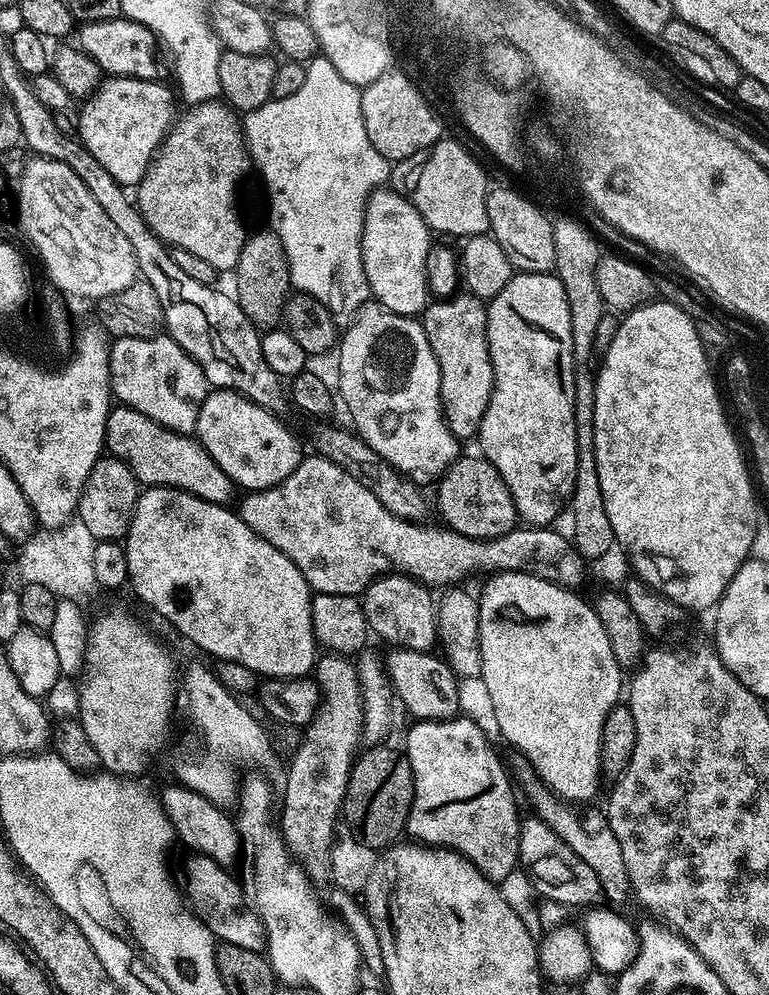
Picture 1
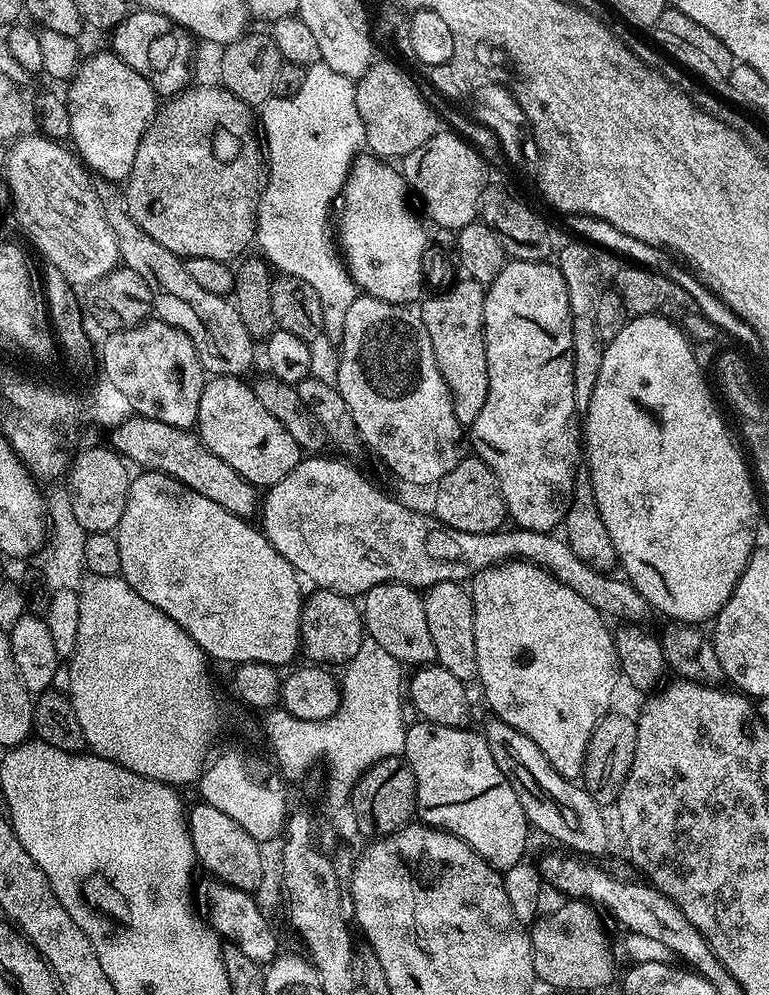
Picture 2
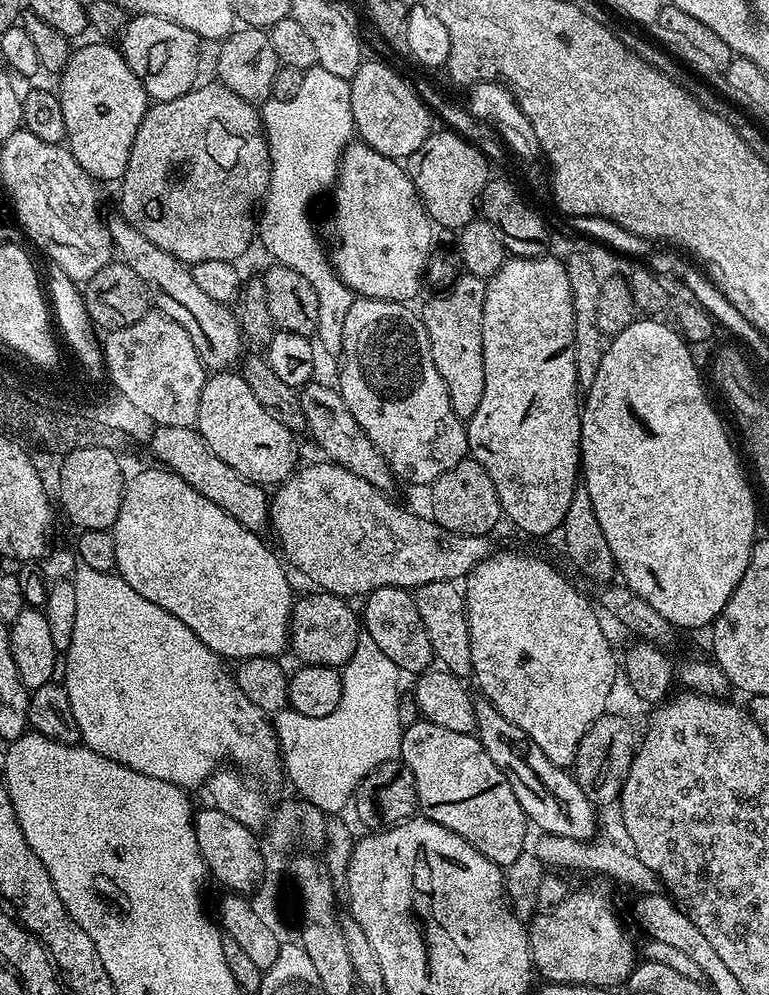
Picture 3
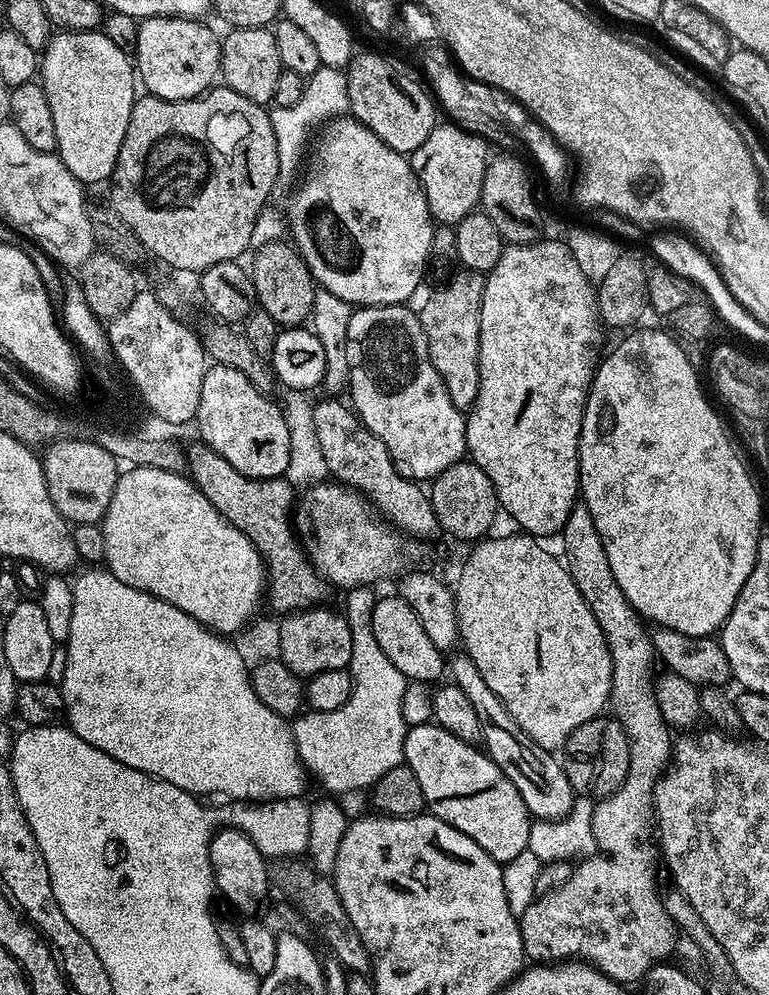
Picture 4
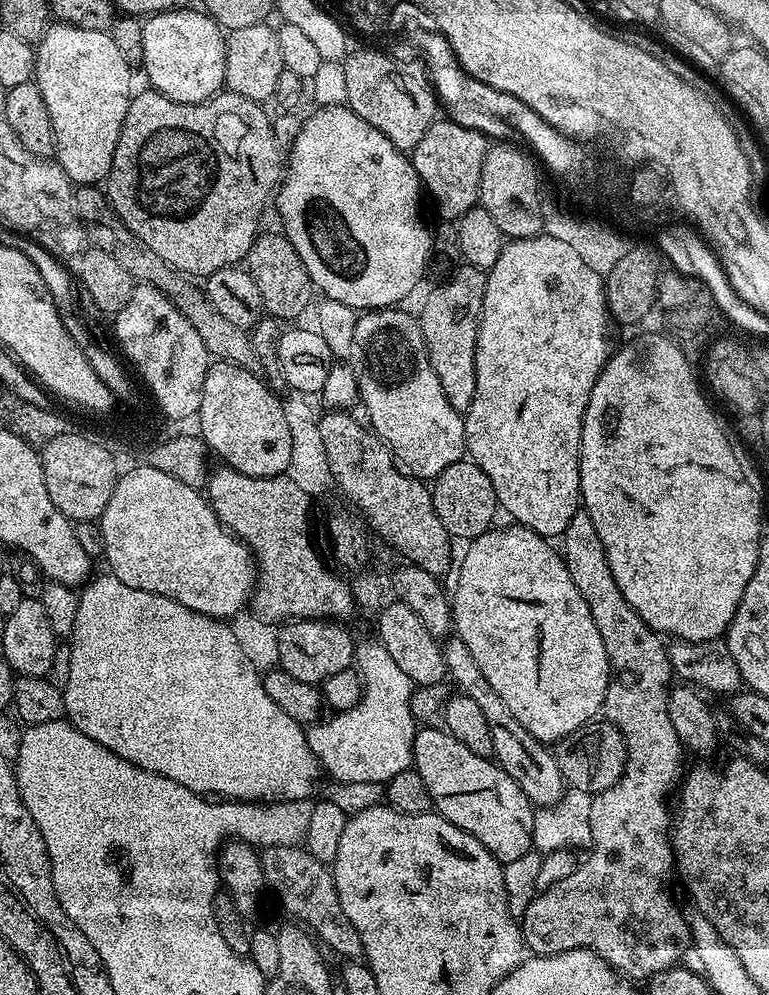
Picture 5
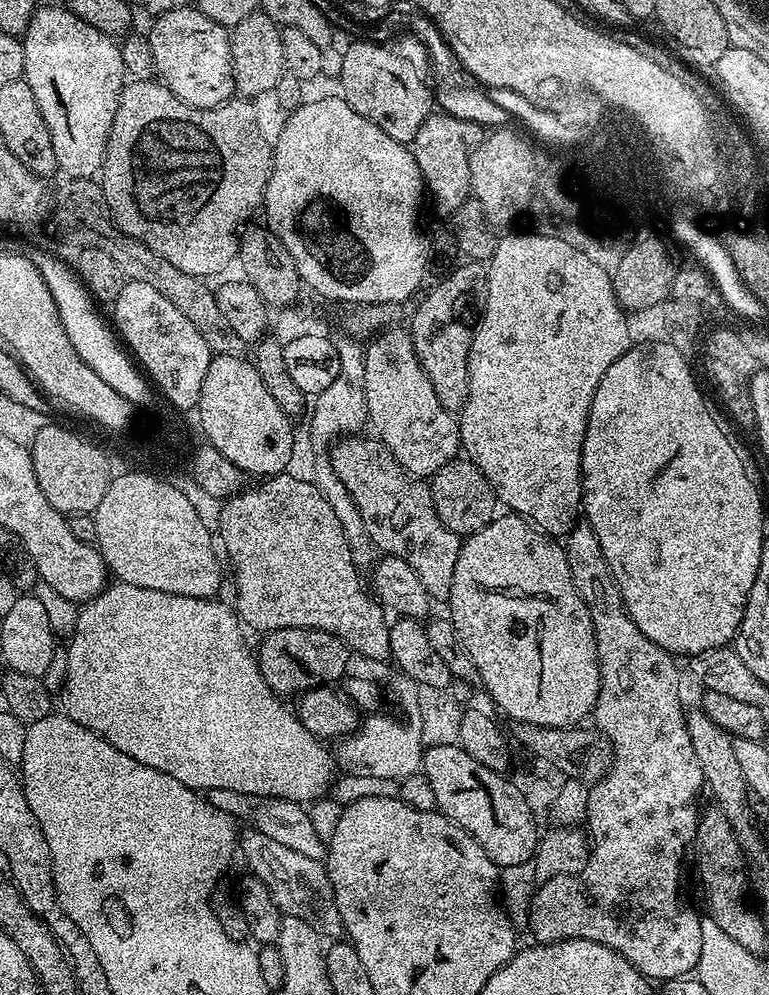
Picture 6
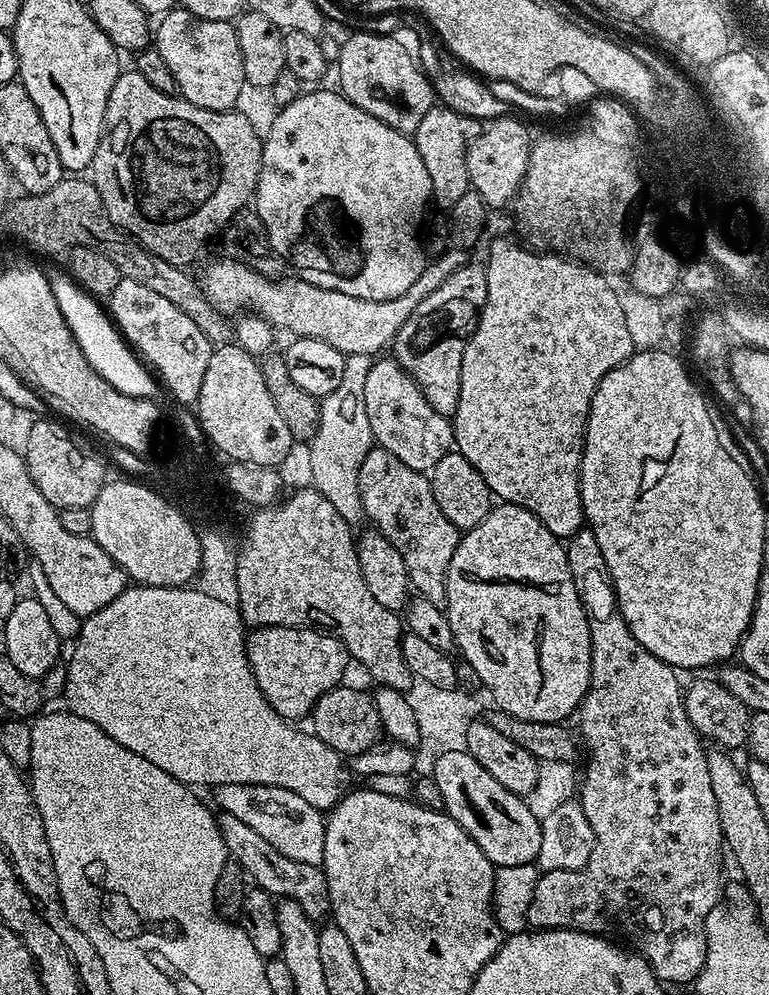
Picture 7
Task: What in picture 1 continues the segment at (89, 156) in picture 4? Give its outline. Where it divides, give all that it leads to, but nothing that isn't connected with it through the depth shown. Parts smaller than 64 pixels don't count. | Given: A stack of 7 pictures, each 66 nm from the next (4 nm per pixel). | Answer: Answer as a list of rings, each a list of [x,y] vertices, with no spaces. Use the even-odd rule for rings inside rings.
[[[133,76],[101,79],[95,91],[80,104],[78,139],[120,184],[139,185],[174,123],[172,96],[174,100],[173,89],[171,92],[160,80],[139,80]]]

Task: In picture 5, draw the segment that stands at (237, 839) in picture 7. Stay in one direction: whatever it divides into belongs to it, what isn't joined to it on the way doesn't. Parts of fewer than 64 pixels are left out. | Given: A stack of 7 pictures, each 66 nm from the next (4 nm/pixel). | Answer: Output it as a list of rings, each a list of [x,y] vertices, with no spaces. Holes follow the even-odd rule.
[[[285,844],[262,848],[260,861],[265,885],[271,893],[273,890],[277,894],[291,919],[310,929],[326,948],[328,946],[338,955],[344,956],[343,959],[358,960],[363,957],[361,939],[338,902],[336,884],[331,869],[325,863],[318,861],[305,847]]]

